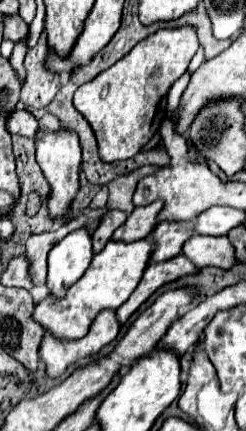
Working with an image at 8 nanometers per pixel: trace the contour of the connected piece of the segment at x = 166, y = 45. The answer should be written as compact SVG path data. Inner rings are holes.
M194 25L158 29L148 39L140 41L116 65L102 71L74 93L74 107L92 125L102 161L112 163L130 159L154 137L166 115L166 93L188 69L198 45L198 33Z

